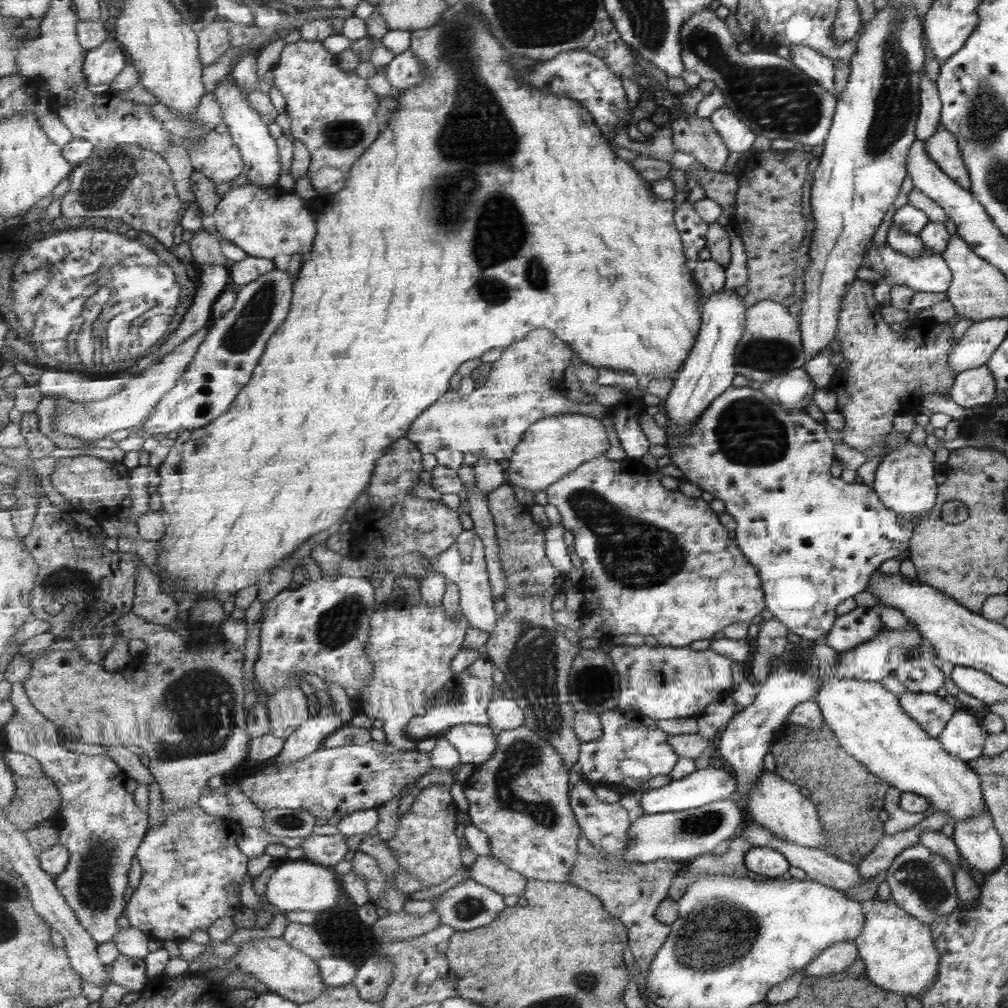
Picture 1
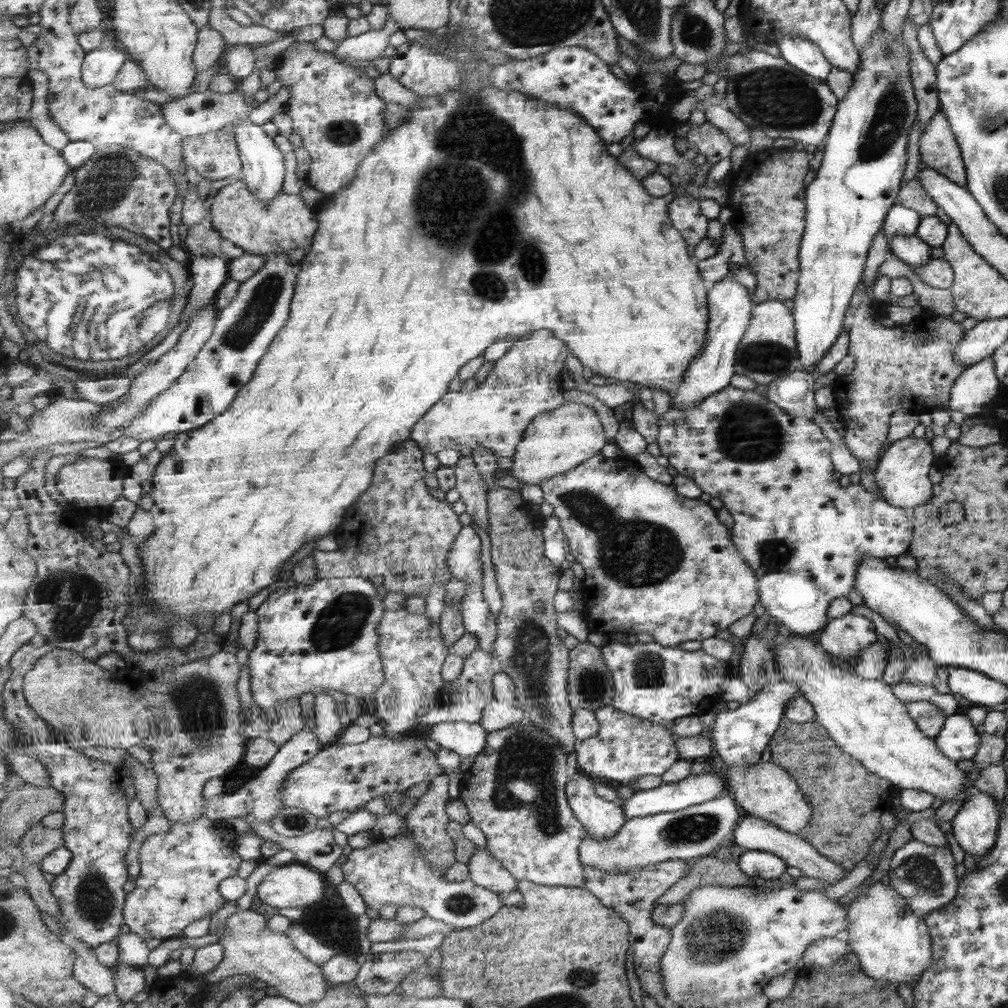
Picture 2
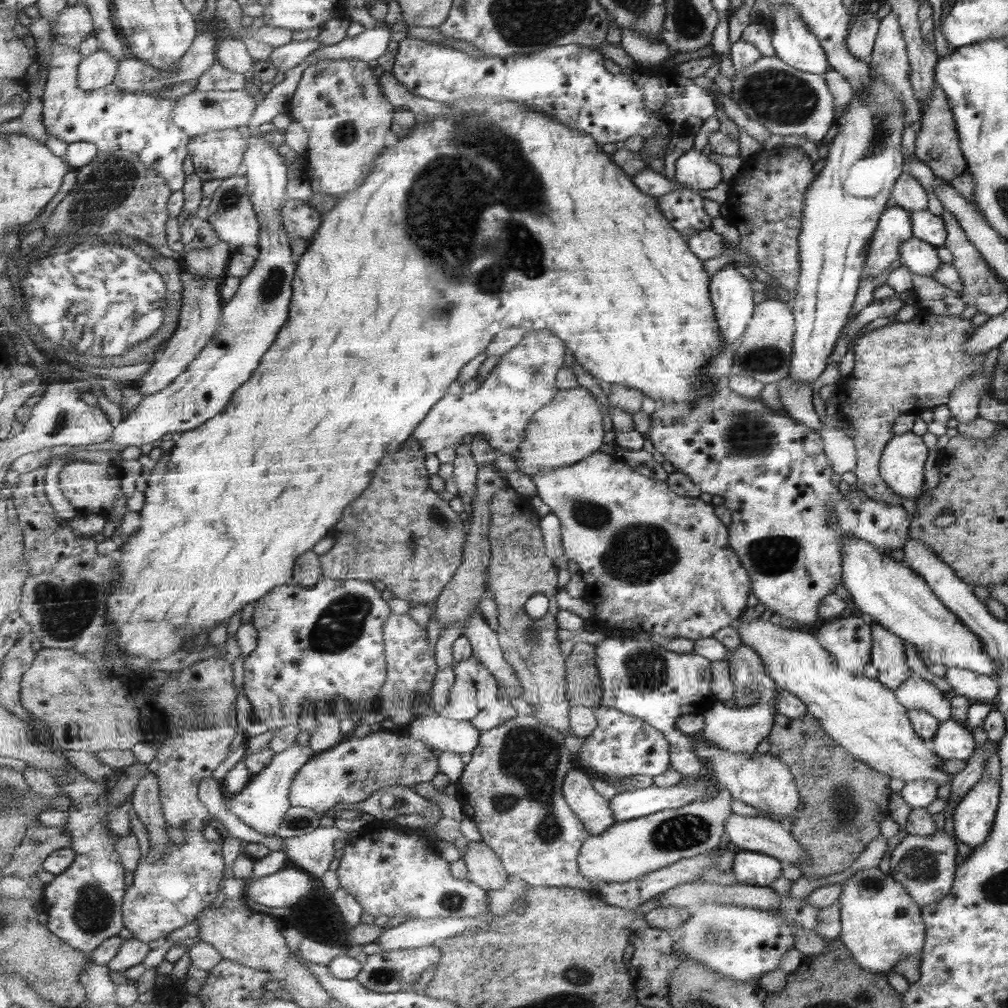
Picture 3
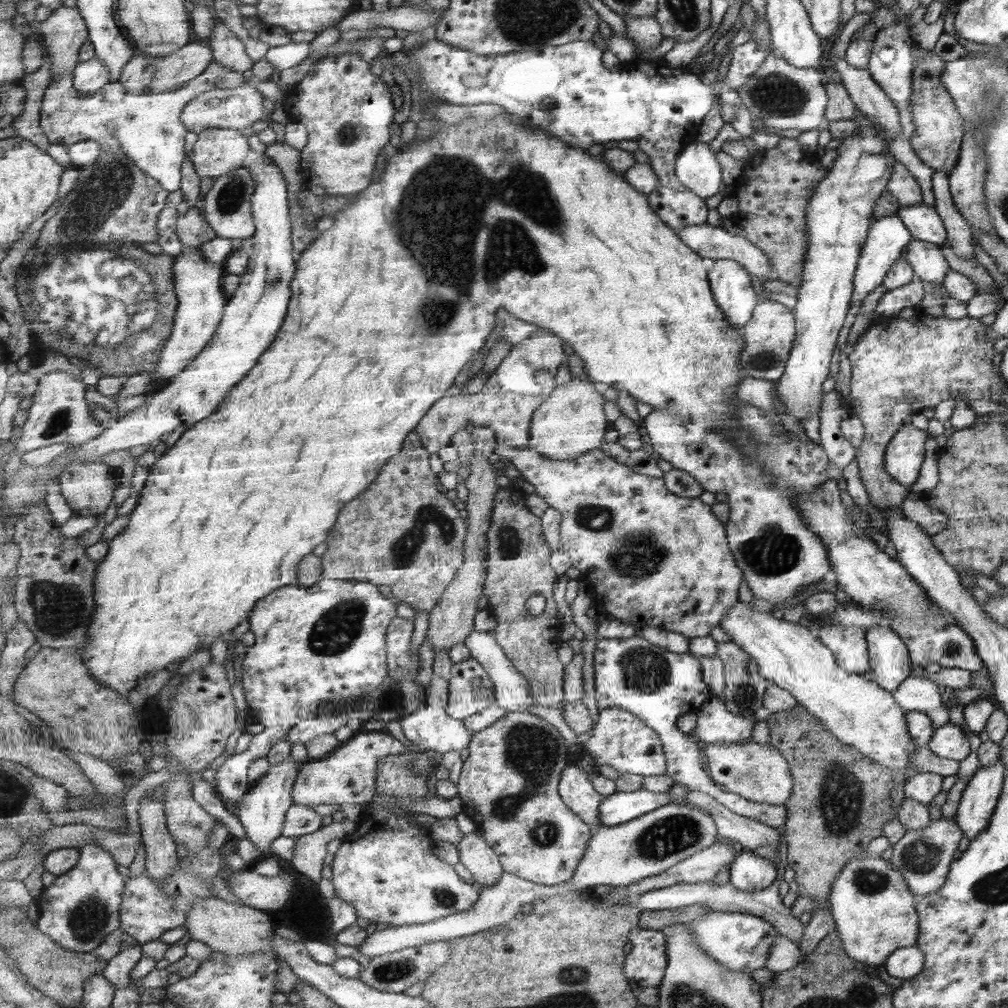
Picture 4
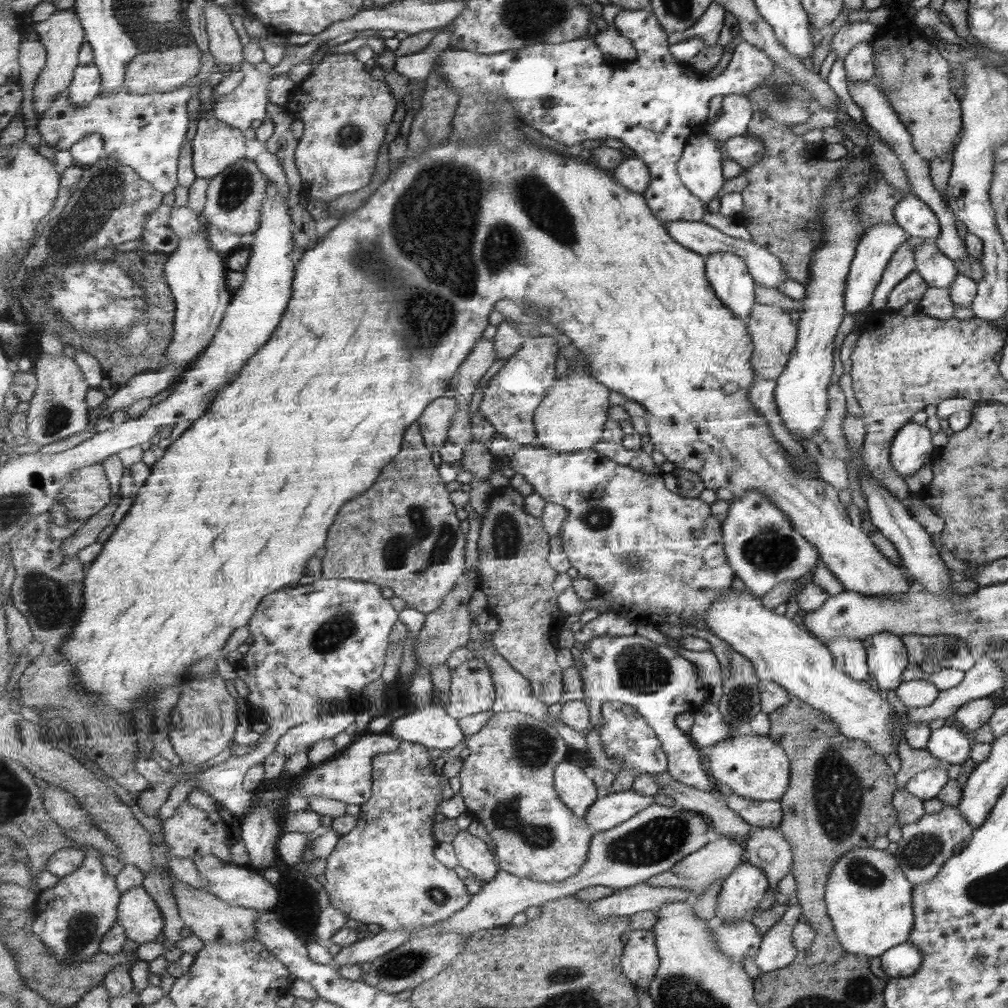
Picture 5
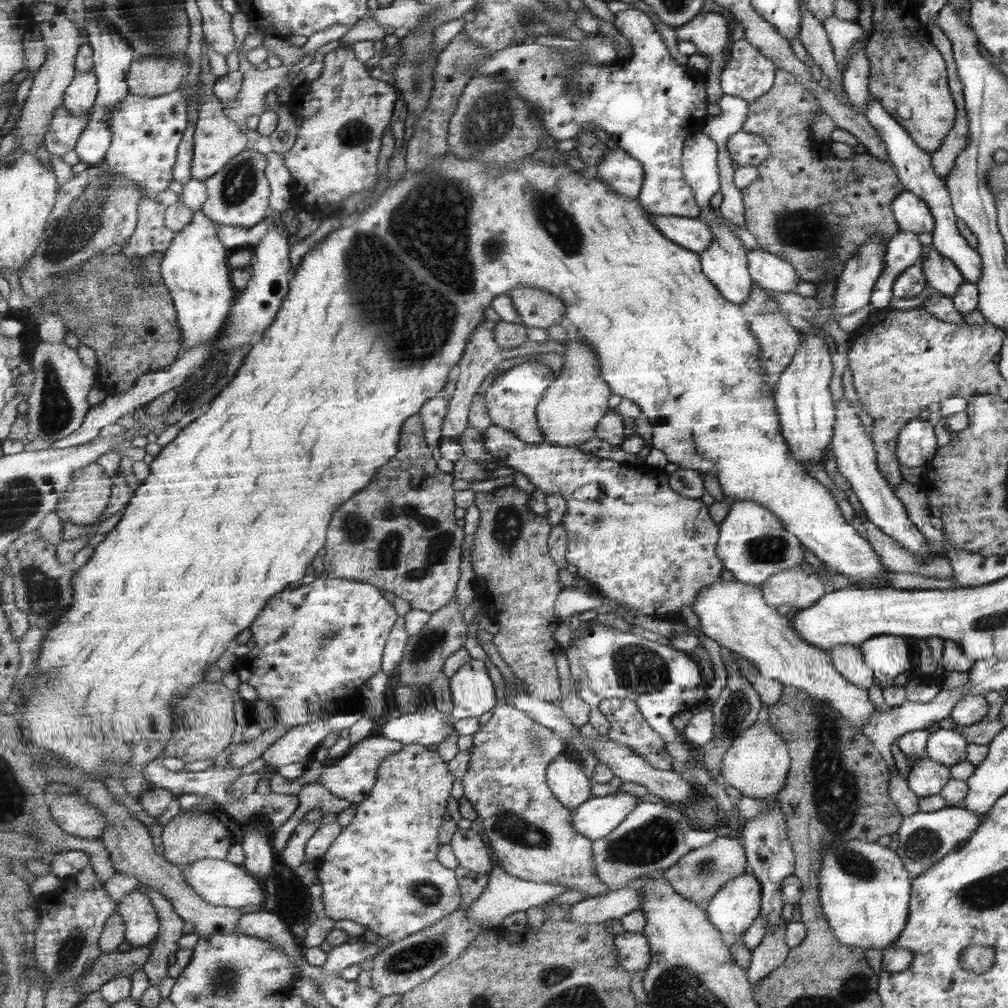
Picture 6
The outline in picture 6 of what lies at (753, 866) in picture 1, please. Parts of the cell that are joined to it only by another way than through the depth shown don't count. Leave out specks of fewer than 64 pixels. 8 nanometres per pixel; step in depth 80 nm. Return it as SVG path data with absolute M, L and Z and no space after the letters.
M752 871L729 881L705 911L711 923L729 940L745 934L762 912L761 883Z

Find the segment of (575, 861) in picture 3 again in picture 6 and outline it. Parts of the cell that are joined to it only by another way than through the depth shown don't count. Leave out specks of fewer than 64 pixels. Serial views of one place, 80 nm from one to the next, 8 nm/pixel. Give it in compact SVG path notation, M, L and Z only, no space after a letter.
M479 606L478 610L475 612L473 624L467 624L467 640L465 640L465 646L463 646L469 654L471 654L472 659L480 659L487 664L489 668L489 676L494 679L495 687L497 690L497 706L493 710L492 717L489 721L481 728L481 730L475 734L473 739L472 746L472 757L470 762L470 767L468 773L464 776L463 780L460 782L464 787L464 797L470 802L474 810L477 812L479 818L482 820L482 826L487 831L490 841L492 842L492 848L495 852L495 855L499 858L499 862L502 864L504 869L513 876L517 878L522 878L525 881L537 882L537 883L551 883L555 885L565 885L569 887L570 890L583 891L587 893L588 897L597 897L603 894L606 894L610 891L609 886L605 882L601 882L601 879L596 873L596 858L594 853L594 841L589 840L584 834L577 832L572 823L572 810L565 806L564 803L556 797L556 794L551 790L551 787L548 783L547 769L549 763L554 761L554 758L557 758L563 750L565 750L566 741L551 730L549 727L543 726L541 723L538 723L536 719L531 718L525 711L519 710L516 706L513 706L508 701L507 686L505 686L505 679L501 675L501 672L493 665L491 658L487 657L485 652L482 650L481 646L475 641L475 632L480 630L481 619L486 615L486 610Z

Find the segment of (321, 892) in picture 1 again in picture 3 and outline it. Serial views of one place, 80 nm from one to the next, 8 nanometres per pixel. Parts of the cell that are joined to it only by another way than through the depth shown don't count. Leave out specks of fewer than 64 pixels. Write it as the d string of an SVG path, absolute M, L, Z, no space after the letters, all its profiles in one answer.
M298 867L281 868L276 873L256 878L246 879L246 897L257 903L257 905L268 906L269 908L286 908L300 902L303 896L313 894L313 876L302 871Z

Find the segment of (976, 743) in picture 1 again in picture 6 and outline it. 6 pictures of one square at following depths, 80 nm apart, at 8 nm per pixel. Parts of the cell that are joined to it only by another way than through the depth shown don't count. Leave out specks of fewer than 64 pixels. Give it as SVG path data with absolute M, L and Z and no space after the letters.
M937 728L929 731L925 754L933 762L950 767L966 760L965 741L953 729Z

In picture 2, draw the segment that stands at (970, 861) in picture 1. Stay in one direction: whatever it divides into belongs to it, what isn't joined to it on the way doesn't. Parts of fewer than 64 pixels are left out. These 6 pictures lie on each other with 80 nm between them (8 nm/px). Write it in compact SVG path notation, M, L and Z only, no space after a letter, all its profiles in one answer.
M973 790L969 800L960 806L955 816L949 821L948 828L952 831L957 844L962 850L967 854L971 854L977 860L992 849L993 842L996 841L997 825L996 800L985 791Z

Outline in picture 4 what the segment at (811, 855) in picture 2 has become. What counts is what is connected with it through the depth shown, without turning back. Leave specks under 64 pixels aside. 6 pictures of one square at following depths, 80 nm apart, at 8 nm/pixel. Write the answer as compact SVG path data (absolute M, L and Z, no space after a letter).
M689 790L683 803L706 810L715 819L718 834L727 837L742 850L753 851L761 845L778 847L781 842L773 827L732 812L717 802L713 795Z

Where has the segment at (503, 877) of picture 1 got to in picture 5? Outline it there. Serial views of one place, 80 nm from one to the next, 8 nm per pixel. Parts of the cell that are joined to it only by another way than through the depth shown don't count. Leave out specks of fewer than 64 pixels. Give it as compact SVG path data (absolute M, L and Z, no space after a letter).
M462 830L452 843L463 868L470 870L486 884L496 877L500 867L497 867L495 855L481 838L473 836L469 830Z

